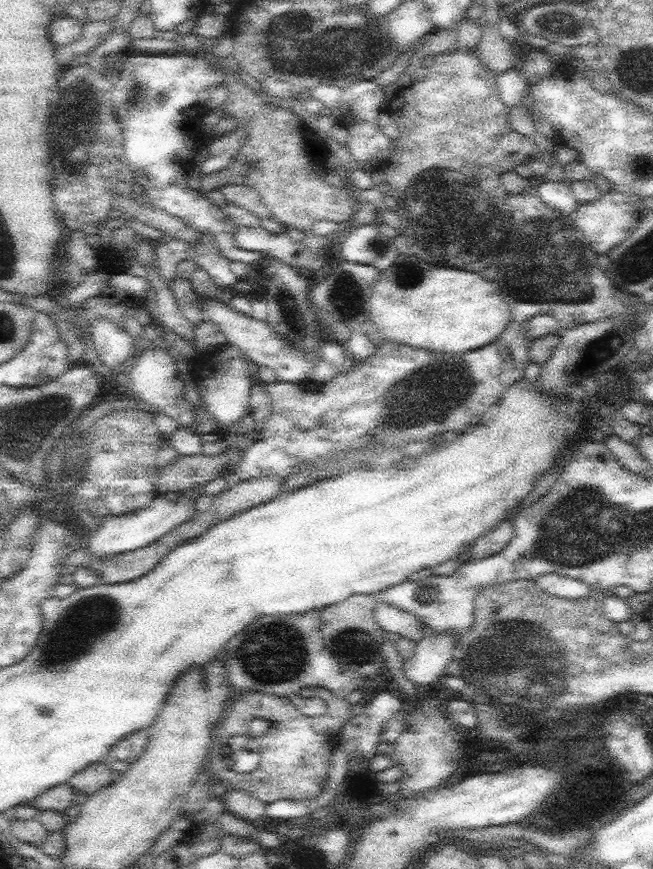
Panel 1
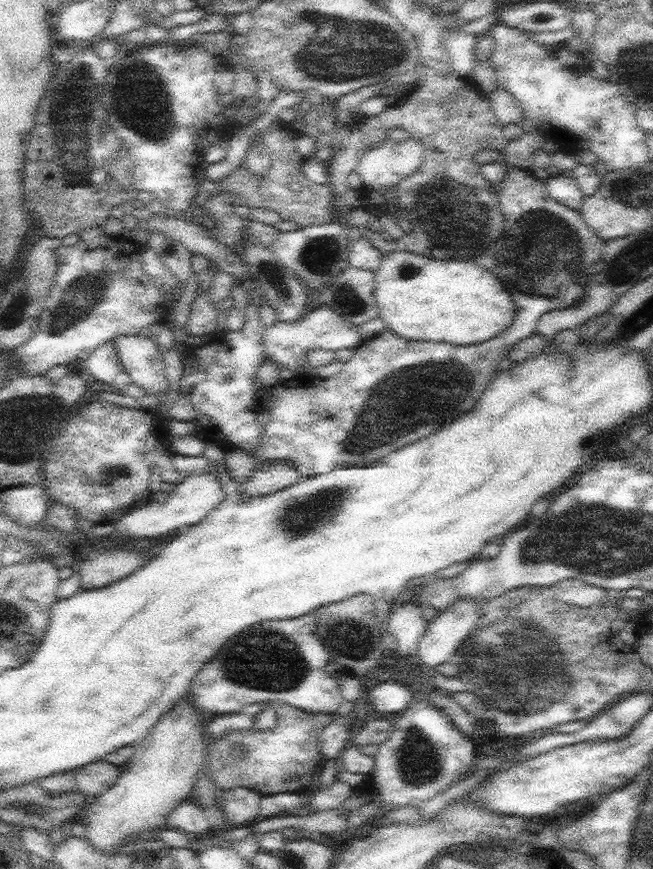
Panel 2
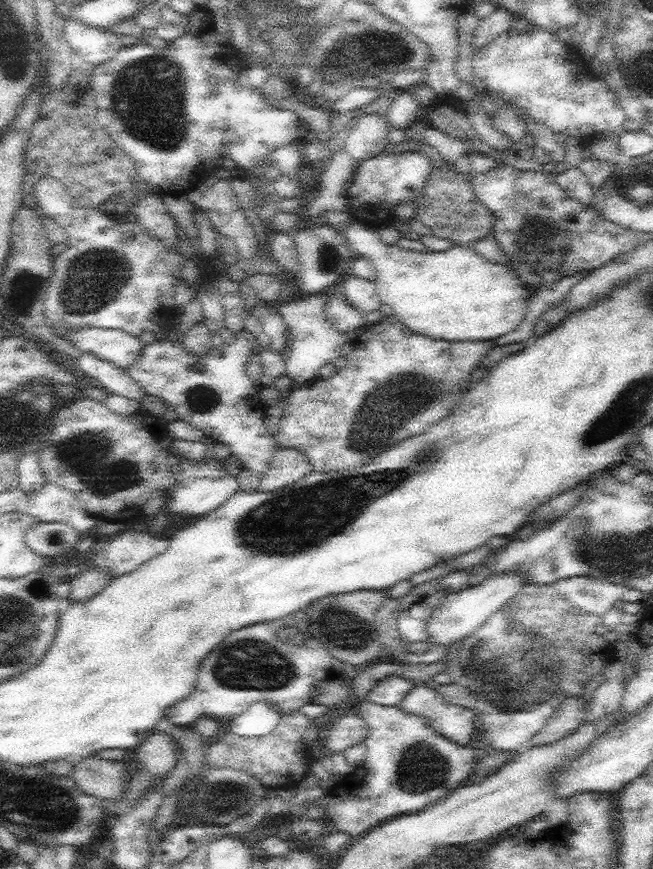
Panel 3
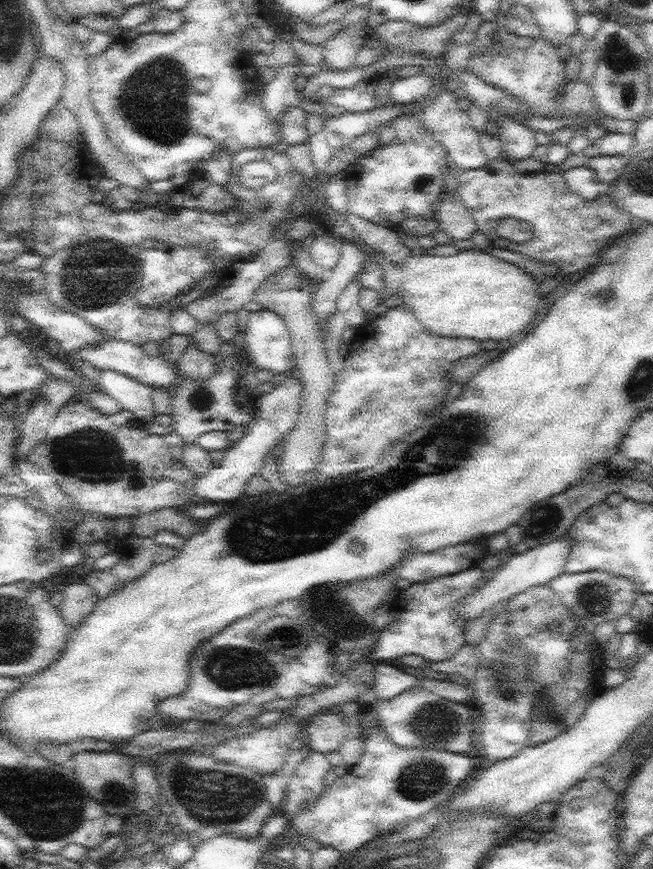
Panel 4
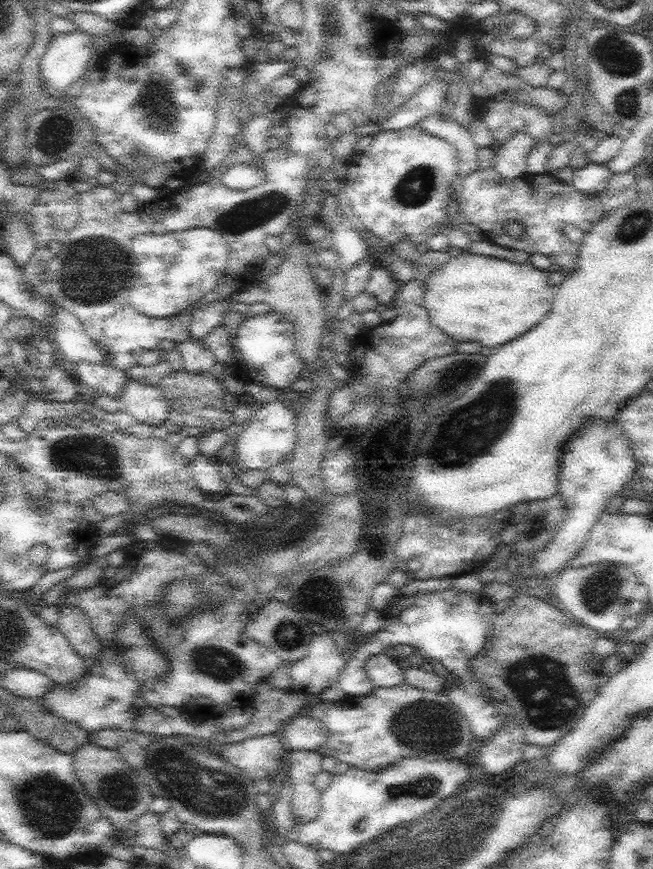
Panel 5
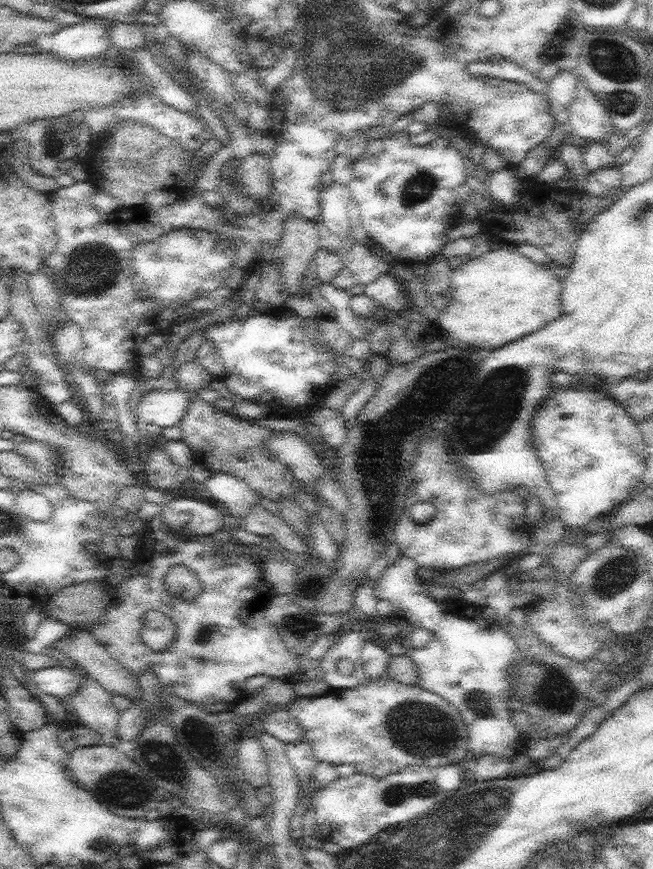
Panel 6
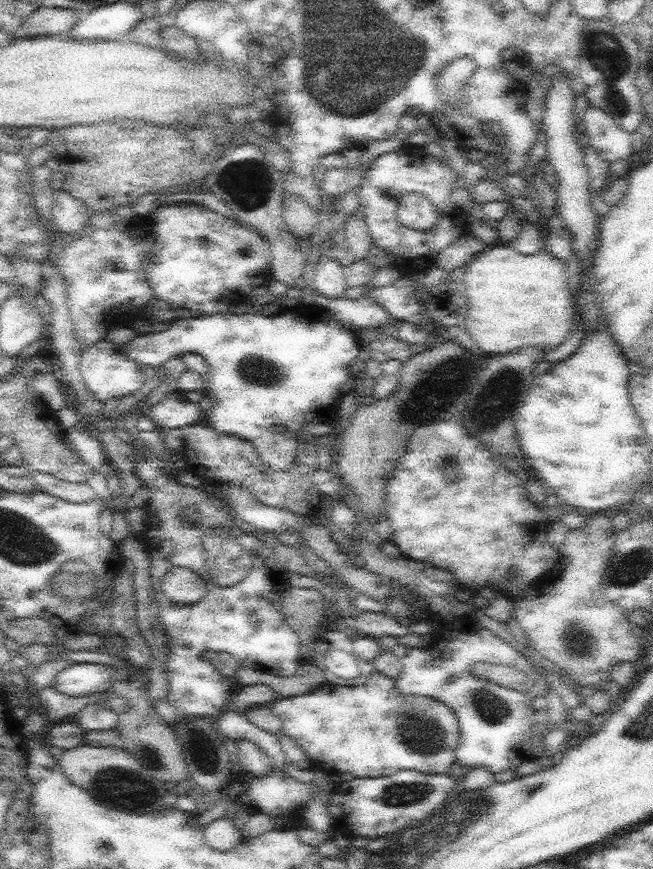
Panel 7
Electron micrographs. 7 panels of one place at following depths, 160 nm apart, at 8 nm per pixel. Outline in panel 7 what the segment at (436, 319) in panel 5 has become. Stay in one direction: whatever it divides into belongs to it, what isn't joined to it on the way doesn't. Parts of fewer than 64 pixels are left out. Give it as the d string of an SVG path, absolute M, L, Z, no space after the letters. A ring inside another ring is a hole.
M505 242L489 247L467 265L462 283L467 290L469 313L464 327L474 340L476 350L484 350L486 357L489 357L516 352L526 346L539 346L545 352L558 348L574 329L577 310L568 285L567 261L557 258L544 245L533 255L524 255L512 242Z

